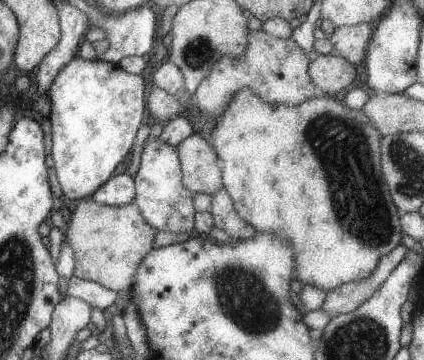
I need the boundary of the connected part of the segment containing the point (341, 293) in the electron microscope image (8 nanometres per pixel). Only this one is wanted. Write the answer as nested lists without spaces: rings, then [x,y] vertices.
[[[398,244],[397,248],[393,248],[388,255],[380,259],[377,268],[367,278],[347,282],[329,291],[321,310],[334,317],[359,308],[363,302],[367,302],[373,296],[373,292],[377,292],[377,288],[381,288],[381,284],[389,278],[389,274],[399,266],[399,263],[405,260],[408,250],[405,245]]]

